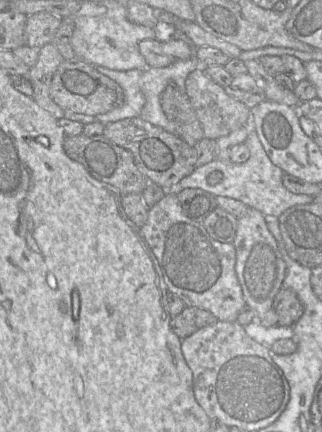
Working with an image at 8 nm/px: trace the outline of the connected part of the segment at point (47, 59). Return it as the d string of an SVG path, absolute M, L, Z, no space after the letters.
M47 43L39 49L38 60L27 74L33 87L31 98L57 120L64 117L64 111L51 99L49 89L52 77L63 61L53 43Z

